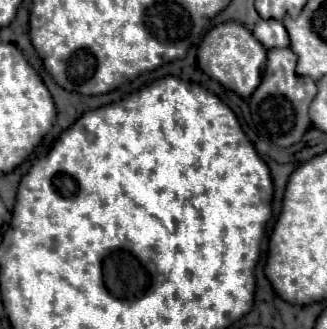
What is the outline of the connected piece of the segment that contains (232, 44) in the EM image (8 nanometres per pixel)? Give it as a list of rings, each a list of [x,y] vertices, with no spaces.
[[[223,22],[205,34],[199,44],[197,62],[199,68],[209,74],[213,80],[221,82],[225,88],[237,92],[243,98],[249,98],[251,92],[259,86],[267,60],[267,50],[255,40],[255,36],[239,22]]]

